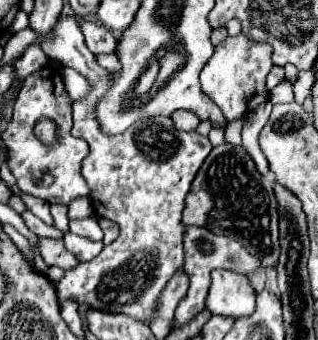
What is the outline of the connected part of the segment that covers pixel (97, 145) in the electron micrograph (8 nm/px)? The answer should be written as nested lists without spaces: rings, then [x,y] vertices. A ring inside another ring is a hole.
[[[59,16],[53,26],[53,38],[43,42],[43,50],[51,60],[71,66],[91,78],[91,84],[95,86],[87,98],[73,102],[71,134],[83,138],[91,148],[87,158],[81,162],[81,174],[89,184],[89,200],[95,214],[113,220],[121,230],[119,238],[105,246],[97,258],[65,272],[63,280],[57,284],[57,298],[75,298],[79,304],[103,312],[129,314],[151,324],[159,290],[163,290],[167,278],[183,266],[185,226],[181,224],[181,212],[191,182],[213,146],[209,138],[199,136],[197,132],[177,130],[171,118],[149,118],[147,122],[137,122],[137,126],[131,126],[121,136],[103,134],[91,110],[107,92],[109,72],[103,70],[87,50],[75,16]]]

